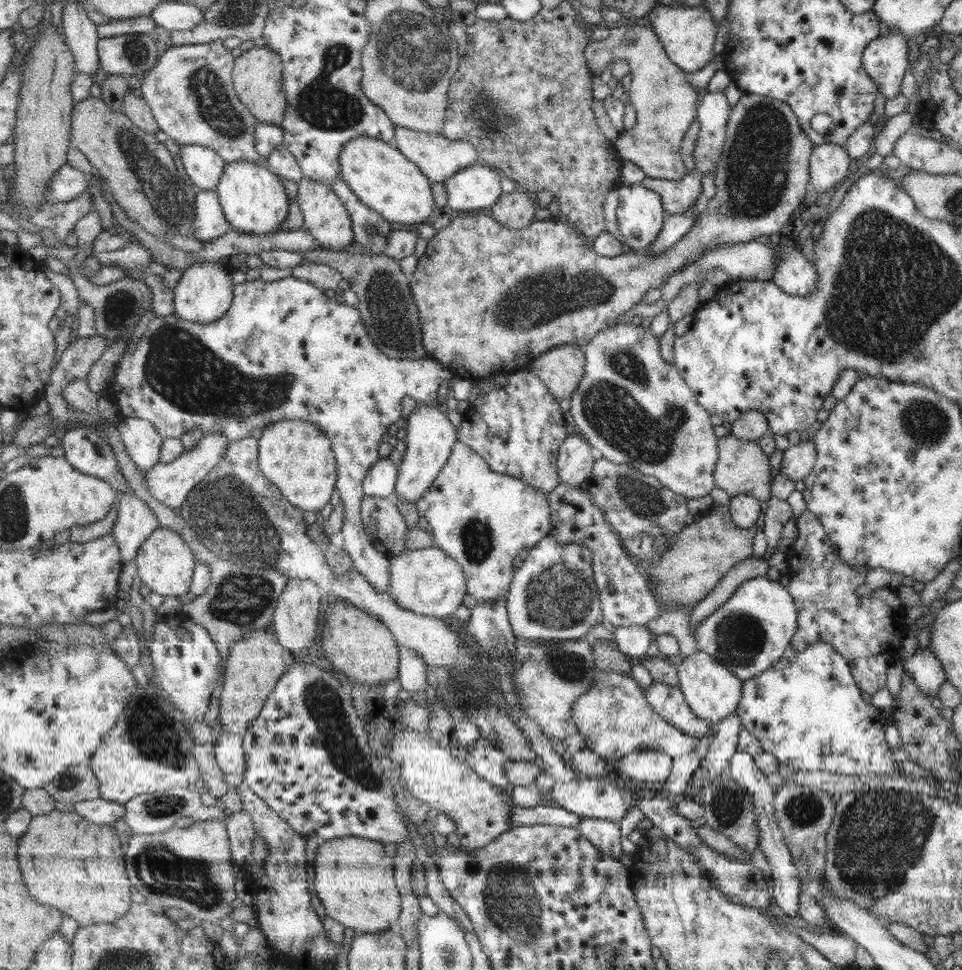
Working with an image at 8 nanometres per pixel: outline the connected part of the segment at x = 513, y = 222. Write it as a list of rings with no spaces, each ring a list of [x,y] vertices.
[[[525,189],[503,193],[490,209],[492,216],[509,228],[525,228],[535,221],[535,197]]]

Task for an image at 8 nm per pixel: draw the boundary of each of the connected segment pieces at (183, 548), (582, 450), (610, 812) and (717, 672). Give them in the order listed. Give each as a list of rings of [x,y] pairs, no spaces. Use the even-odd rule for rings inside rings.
[[[159,527],[144,542],[135,562],[141,582],[152,591],[164,597],[181,596],[191,590],[198,557],[178,532],[170,528]]]
[[[576,431],[574,434],[570,434],[563,441],[558,456],[560,481],[576,487],[586,487],[587,480],[594,474],[596,460],[593,458],[593,453],[596,451],[597,450],[593,448],[592,444],[579,432]]]
[[[582,778],[581,782],[555,782],[550,794],[557,807],[582,818],[600,818],[620,822],[632,807],[624,792],[605,778]]]
[[[697,650],[691,656],[681,657],[678,661],[678,675],[679,687],[699,720],[711,726],[737,712],[738,702],[742,696],[742,680],[711,655]]]

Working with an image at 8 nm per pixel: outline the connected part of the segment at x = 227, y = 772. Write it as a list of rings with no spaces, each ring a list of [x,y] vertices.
[[[223,731],[219,742],[214,746],[219,768],[223,769],[223,778],[229,788],[235,788],[244,782],[247,756],[244,748],[244,735]]]

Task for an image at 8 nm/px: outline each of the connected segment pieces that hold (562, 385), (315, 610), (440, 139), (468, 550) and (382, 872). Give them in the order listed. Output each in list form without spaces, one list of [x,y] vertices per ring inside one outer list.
[[[579,344],[553,347],[531,361],[532,372],[559,400],[572,398],[585,377],[586,353]]]
[[[293,578],[287,583],[274,612],[273,631],[278,636],[278,641],[298,660],[299,658],[301,661],[305,660],[304,655],[307,648],[311,648],[317,638],[322,596],[323,592],[314,580]]]
[[[397,126],[397,148],[419,165],[433,182],[444,183],[450,176],[480,161],[479,151],[469,141],[449,140],[439,133],[419,132],[412,128]]]
[[[458,440],[445,468],[416,505],[420,516],[426,519],[434,533],[435,546],[459,561],[466,573],[469,592],[482,603],[507,599],[516,570],[513,564],[519,552],[536,547],[541,539],[551,534],[551,507],[546,495],[525,480],[493,472],[480,454]]]
[[[391,864],[379,868],[315,867],[314,889],[325,906],[325,914],[356,933],[385,931],[402,914],[402,896]]]

